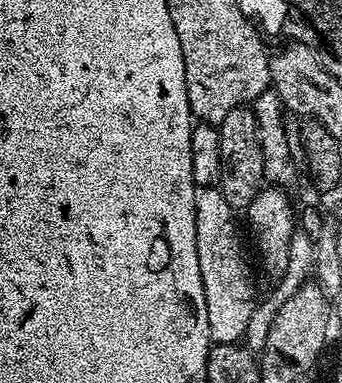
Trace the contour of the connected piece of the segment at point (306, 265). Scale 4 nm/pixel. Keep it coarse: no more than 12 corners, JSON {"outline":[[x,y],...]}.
{"outline":[[195,195],[195,239],[212,343],[262,352],[278,310],[312,277],[303,228],[275,295],[255,310],[236,211]]}

